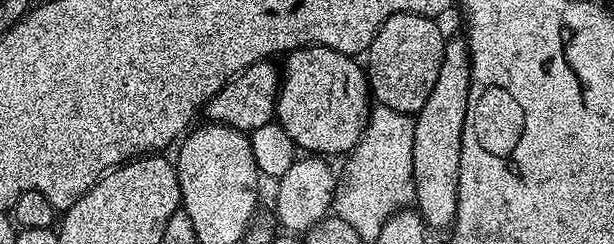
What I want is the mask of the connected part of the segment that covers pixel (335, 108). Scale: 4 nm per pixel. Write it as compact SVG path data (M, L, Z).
M320 44L292 48L284 60L287 61L281 64L275 115L285 134L289 134L296 149L307 154L332 158L351 153L366 128L368 113L373 107L364 65L356 57Z

